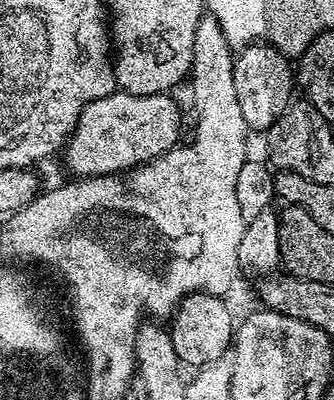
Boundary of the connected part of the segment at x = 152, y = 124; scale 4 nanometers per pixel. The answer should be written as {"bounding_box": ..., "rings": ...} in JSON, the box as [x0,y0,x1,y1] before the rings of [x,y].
{"bounding_box":[63,89,183,177],"rings":[[[118,89],[88,103],[63,148],[65,163],[74,171],[72,174],[88,177],[132,171],[178,146],[183,124],[173,97],[169,93],[132,95]]]}

